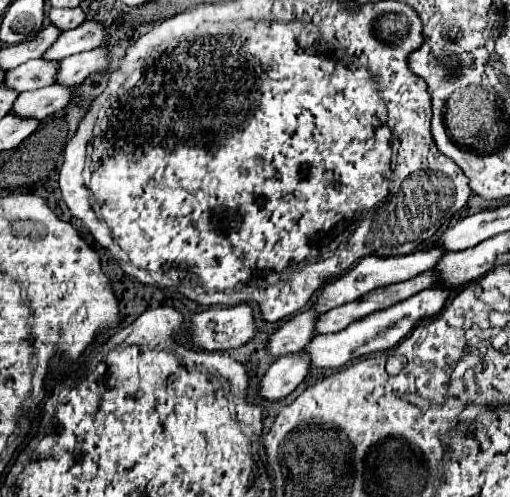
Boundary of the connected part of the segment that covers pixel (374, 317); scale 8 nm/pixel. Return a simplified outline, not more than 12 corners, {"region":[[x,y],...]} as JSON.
{"region":[[426,288],[346,330],[316,336],[310,368],[340,368],[398,344],[452,294]]}

